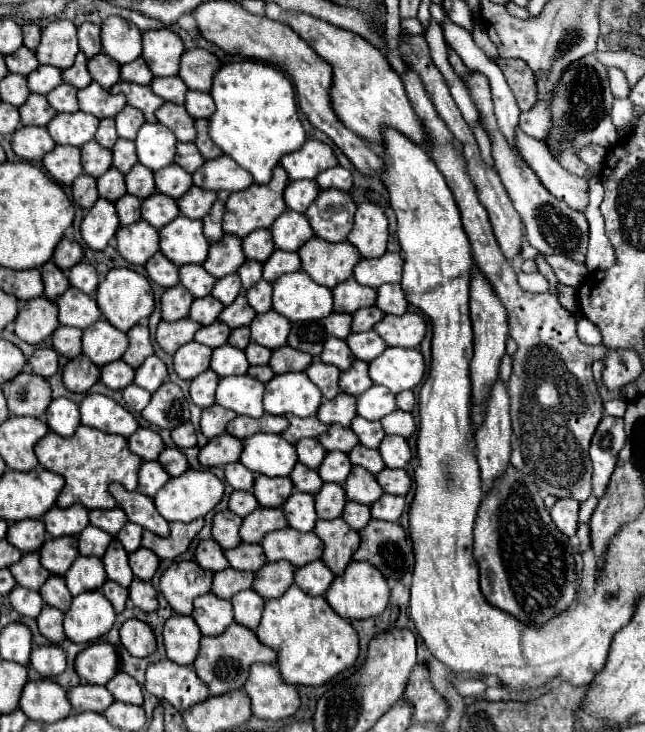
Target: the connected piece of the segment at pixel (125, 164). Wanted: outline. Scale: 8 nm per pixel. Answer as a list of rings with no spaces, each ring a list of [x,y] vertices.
[[[117,140],[117,144],[113,146],[113,166],[119,168],[119,172],[127,174],[133,164],[137,162],[137,152],[135,152],[135,144],[129,140]]]

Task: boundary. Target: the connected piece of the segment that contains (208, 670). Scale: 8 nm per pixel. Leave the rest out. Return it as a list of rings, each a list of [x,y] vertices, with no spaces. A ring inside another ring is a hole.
[[[233,622],[223,634],[201,638],[201,652],[195,660],[195,670],[197,670],[197,676],[209,686],[209,692],[215,696],[215,694],[231,692],[231,690],[241,690],[247,676],[249,676],[249,668],[257,662],[275,664],[277,662],[277,652],[273,648],[267,648],[265,644],[261,644],[253,630]],[[221,660],[229,662],[225,666],[225,670],[221,670],[221,666],[219,666]]]

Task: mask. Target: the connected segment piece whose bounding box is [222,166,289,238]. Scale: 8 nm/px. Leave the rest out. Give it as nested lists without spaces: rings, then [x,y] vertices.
[[[277,166],[273,170],[273,178],[271,182],[267,184],[251,184],[247,190],[243,192],[233,192],[229,198],[227,198],[227,204],[225,204],[225,220],[222,222],[222,228],[226,234],[235,234],[235,236],[241,236],[245,238],[247,234],[251,234],[253,230],[259,230],[259,228],[271,228],[271,224],[275,222],[277,216],[281,216],[287,206],[283,202],[283,190],[287,186],[287,172]]]

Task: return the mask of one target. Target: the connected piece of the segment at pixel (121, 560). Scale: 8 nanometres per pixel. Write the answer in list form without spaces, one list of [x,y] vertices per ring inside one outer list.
[[[111,540],[105,556],[103,556],[103,564],[105,564],[105,572],[107,572],[107,578],[121,584],[123,588],[129,588],[131,580],[133,580],[133,572],[129,568],[129,562],[127,562],[127,552],[125,548],[121,546],[119,540]]]

